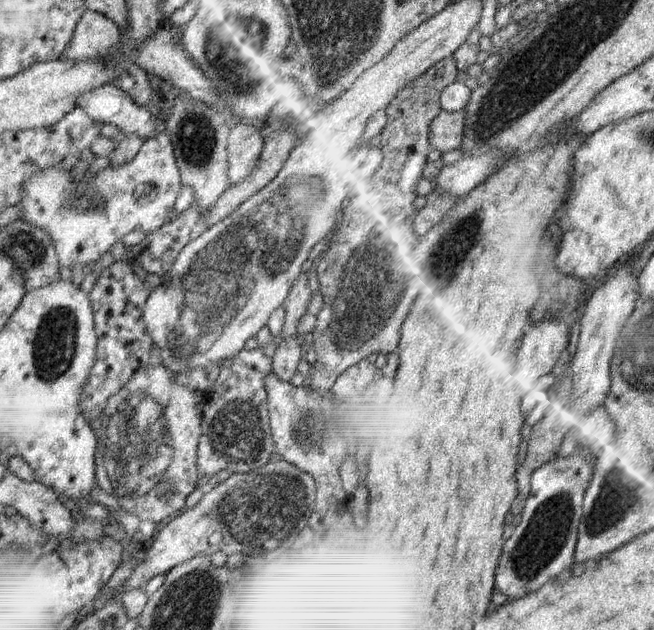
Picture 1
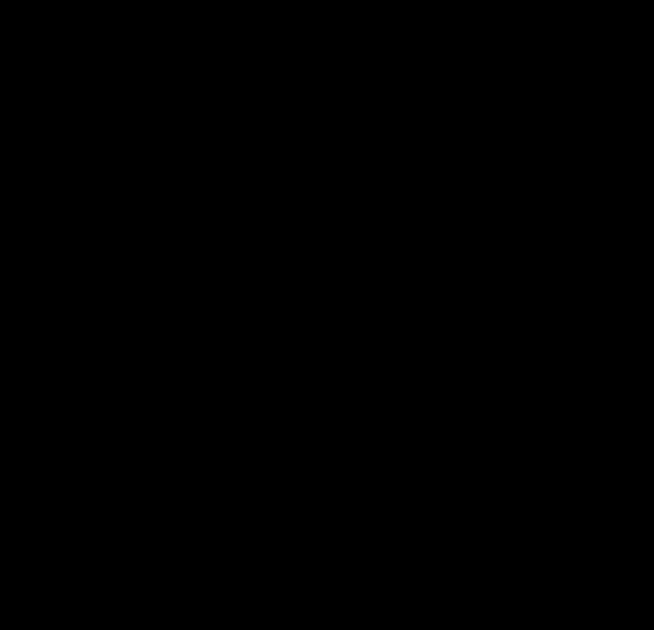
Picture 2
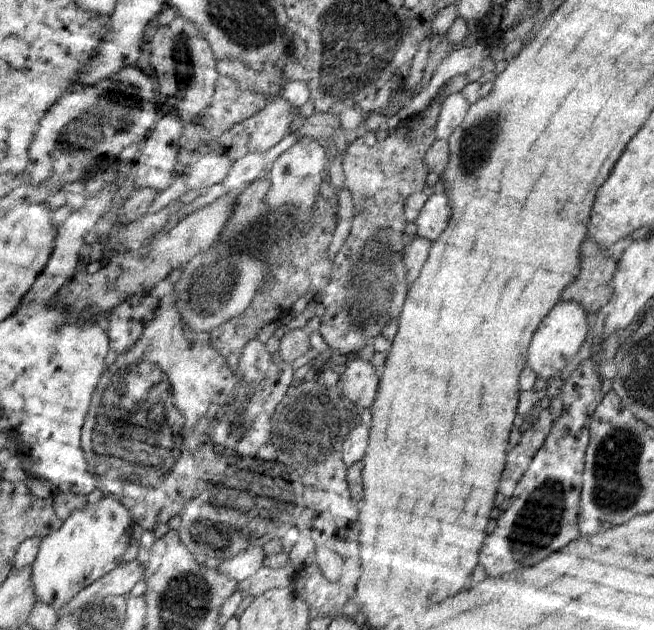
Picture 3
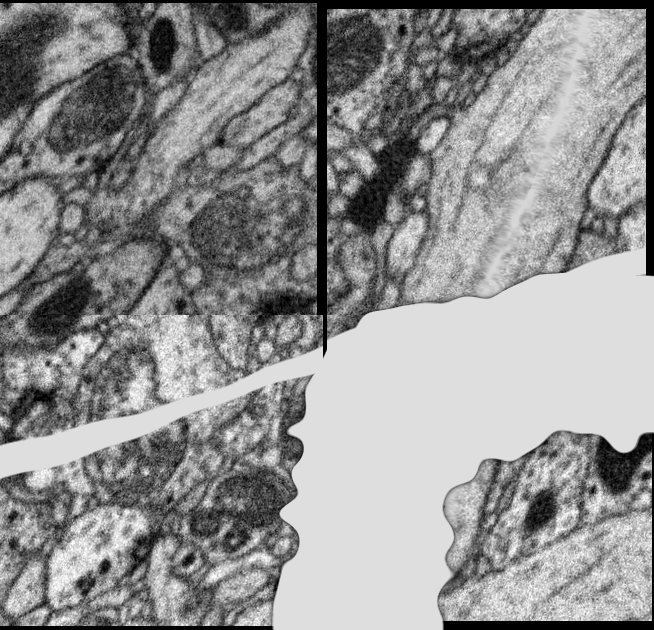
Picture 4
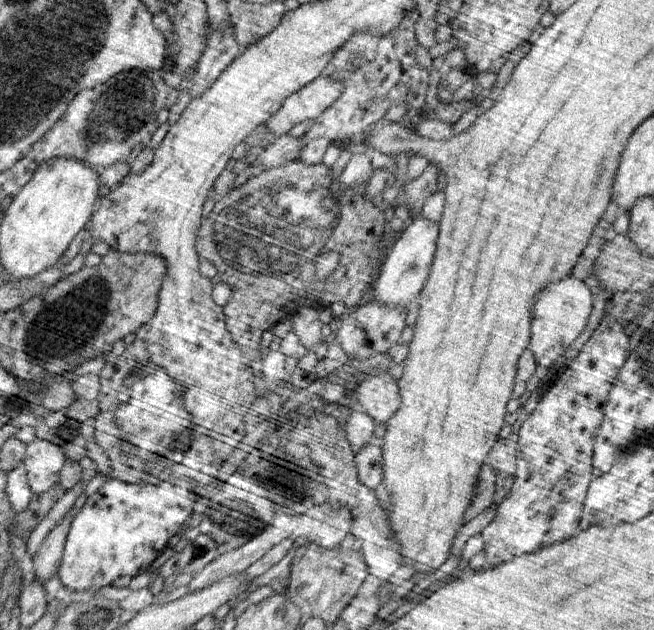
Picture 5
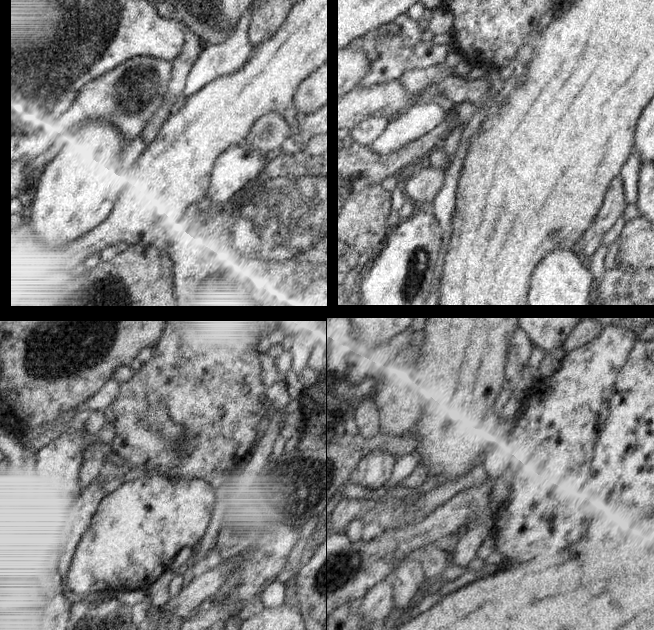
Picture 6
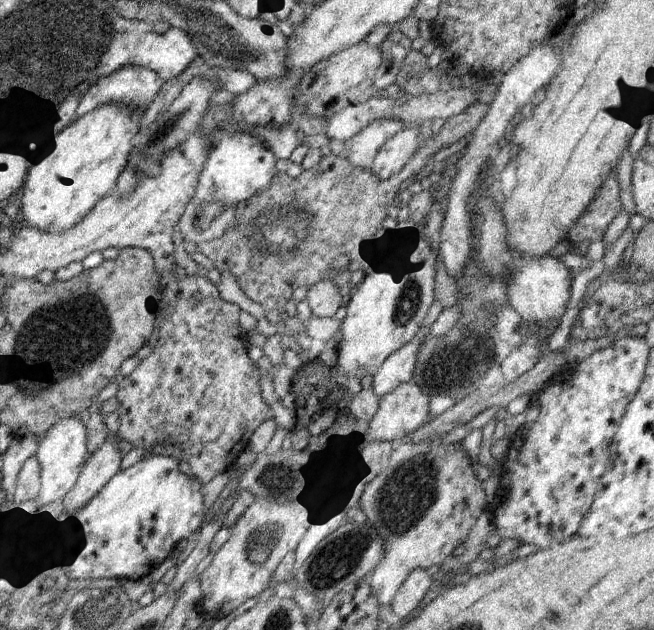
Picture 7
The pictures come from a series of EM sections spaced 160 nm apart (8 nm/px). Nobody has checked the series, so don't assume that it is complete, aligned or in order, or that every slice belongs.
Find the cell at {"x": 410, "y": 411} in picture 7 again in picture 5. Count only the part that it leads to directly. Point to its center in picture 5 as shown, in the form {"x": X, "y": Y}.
{"x": 379, "y": 395}

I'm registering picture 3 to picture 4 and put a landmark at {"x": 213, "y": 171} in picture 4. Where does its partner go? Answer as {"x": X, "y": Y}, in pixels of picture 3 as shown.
{"x": 229, "y": 177}

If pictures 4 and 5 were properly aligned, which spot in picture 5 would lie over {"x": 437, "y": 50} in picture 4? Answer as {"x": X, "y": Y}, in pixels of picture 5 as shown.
{"x": 450, "y": 47}

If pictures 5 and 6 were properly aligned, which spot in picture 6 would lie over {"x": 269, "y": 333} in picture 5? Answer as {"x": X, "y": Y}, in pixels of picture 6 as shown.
{"x": 275, "y": 341}

